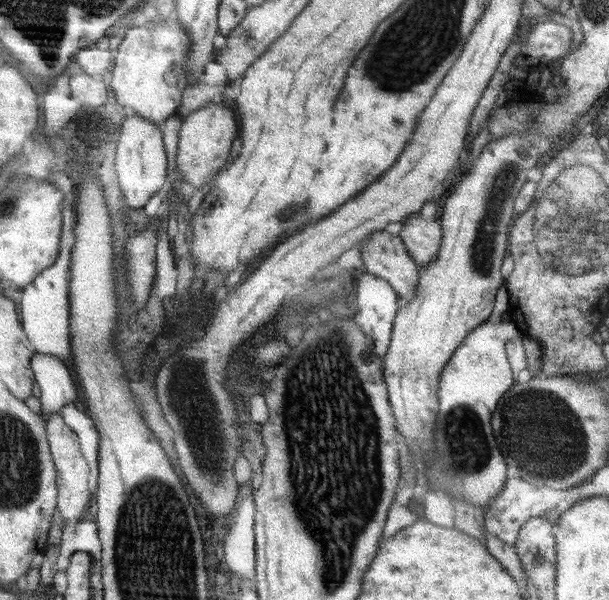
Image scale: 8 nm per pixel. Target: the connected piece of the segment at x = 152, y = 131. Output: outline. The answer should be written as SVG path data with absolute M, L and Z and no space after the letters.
M131 113L125 119L125 129L121 131L121 143L119 143L119 155L117 155L117 171L123 185L123 193L127 197L129 209L141 211L149 205L149 201L161 193L167 181L167 149L165 149L165 133L161 125L149 121L143 115Z

